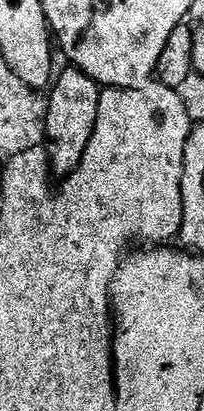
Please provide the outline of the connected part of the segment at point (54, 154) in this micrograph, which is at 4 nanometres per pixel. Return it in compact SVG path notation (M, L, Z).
M65 66L65 71L55 76L46 95L44 112L44 138L48 152L48 166L51 174L66 177L78 169L82 157L86 153L86 145L90 145L90 137L94 133L95 122L98 121L100 92L99 83L92 80L77 67Z

